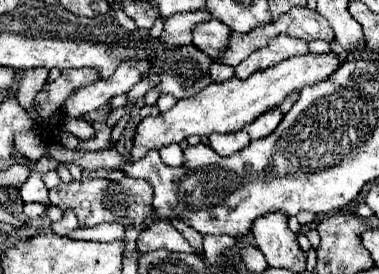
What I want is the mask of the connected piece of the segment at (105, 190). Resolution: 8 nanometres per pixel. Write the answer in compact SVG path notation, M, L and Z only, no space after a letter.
M124 176L118 182L112 180L86 180L86 182L70 182L70 184L58 184L48 192L50 204L60 206L62 210L74 210L78 220L86 226L96 226L100 222L120 222L124 226L142 226L152 210L152 186L148 180Z

